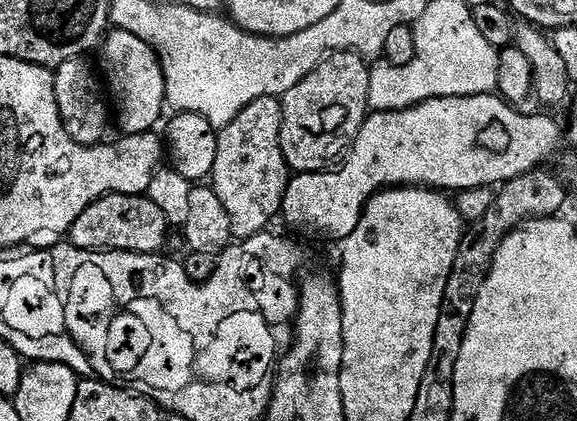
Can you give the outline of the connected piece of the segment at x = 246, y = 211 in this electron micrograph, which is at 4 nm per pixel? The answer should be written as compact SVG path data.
M262 96L257 98L257 102L249 102L218 133L216 161L213 164L209 177L210 187L215 189L217 198L221 198L221 206L225 206L229 214L229 226L231 235L236 241L248 240L250 236L255 236L258 232L264 231L271 219L280 215L287 181L289 179L289 169L283 151L281 150L281 122L283 121L282 103L274 96Z

